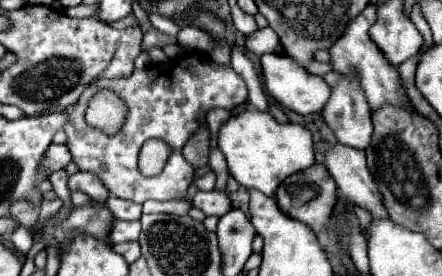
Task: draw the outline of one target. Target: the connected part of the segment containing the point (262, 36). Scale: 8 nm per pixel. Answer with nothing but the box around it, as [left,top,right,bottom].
[246,28,282,56]

